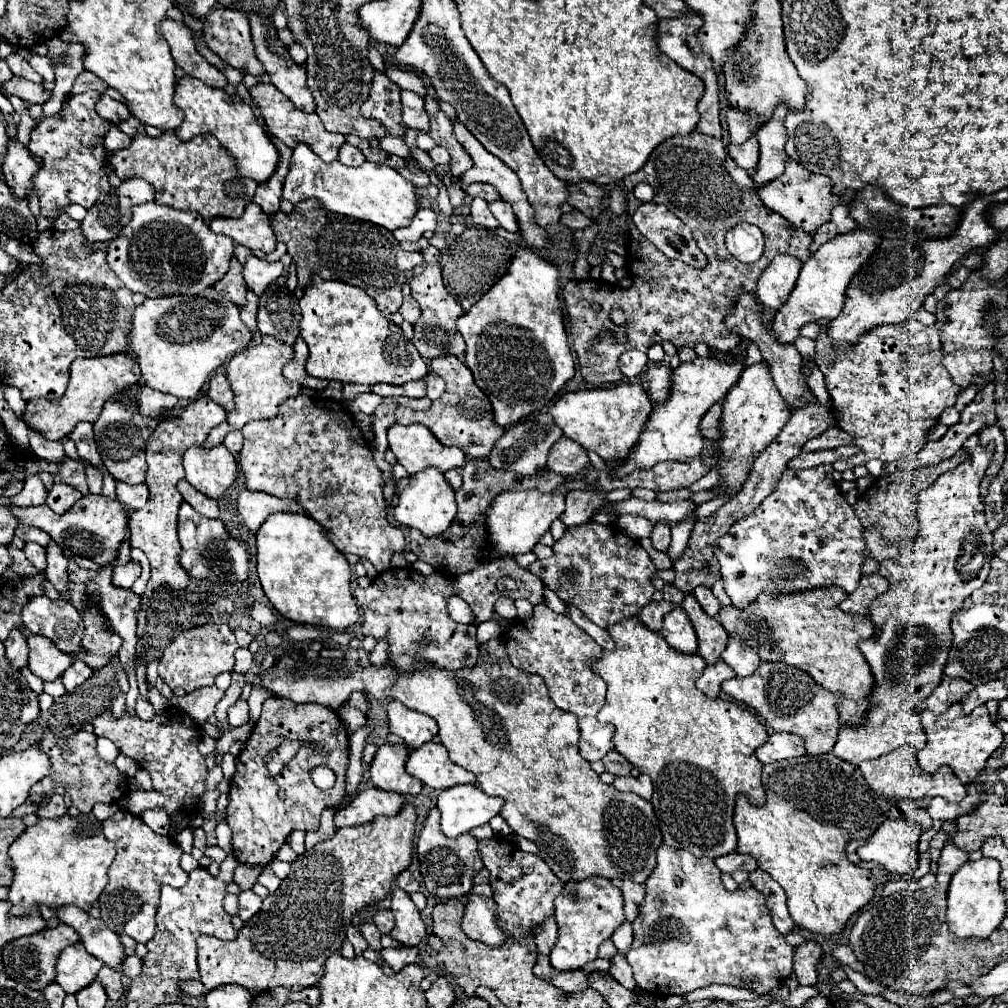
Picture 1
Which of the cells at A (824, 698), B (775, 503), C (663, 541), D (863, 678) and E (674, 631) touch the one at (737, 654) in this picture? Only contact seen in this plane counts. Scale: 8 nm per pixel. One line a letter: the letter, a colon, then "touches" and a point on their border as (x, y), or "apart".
A: touches (752, 673)
B: apart
C: apart
D: touches (747, 646)
E: apart

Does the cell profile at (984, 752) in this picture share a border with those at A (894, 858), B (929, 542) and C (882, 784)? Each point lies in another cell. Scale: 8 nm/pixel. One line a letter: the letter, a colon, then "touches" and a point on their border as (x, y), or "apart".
A: apart
B: touches (923, 731)
C: touches (939, 768)

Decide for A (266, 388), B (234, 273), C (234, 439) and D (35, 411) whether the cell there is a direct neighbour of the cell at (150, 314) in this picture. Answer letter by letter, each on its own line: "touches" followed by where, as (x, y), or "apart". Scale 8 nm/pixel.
A: touches (241, 350)
B: touches (225, 296)
C: apart
D: touches (133, 363)

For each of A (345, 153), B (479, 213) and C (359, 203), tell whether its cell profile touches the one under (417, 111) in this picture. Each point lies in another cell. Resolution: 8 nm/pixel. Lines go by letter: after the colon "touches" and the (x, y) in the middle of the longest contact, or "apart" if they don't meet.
A: apart
B: apart
C: apart

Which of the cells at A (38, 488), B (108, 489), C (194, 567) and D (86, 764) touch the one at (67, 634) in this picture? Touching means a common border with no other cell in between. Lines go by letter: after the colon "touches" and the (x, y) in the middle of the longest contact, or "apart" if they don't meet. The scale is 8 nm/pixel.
A: apart
B: apart
C: apart
D: apart

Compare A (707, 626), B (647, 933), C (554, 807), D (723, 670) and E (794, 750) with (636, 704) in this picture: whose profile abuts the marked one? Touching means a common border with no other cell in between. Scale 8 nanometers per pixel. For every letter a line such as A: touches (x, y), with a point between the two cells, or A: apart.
A: touches (702, 657)
B: touches (688, 850)
C: touches (657, 821)
D: touches (700, 689)
E: touches (756, 749)

